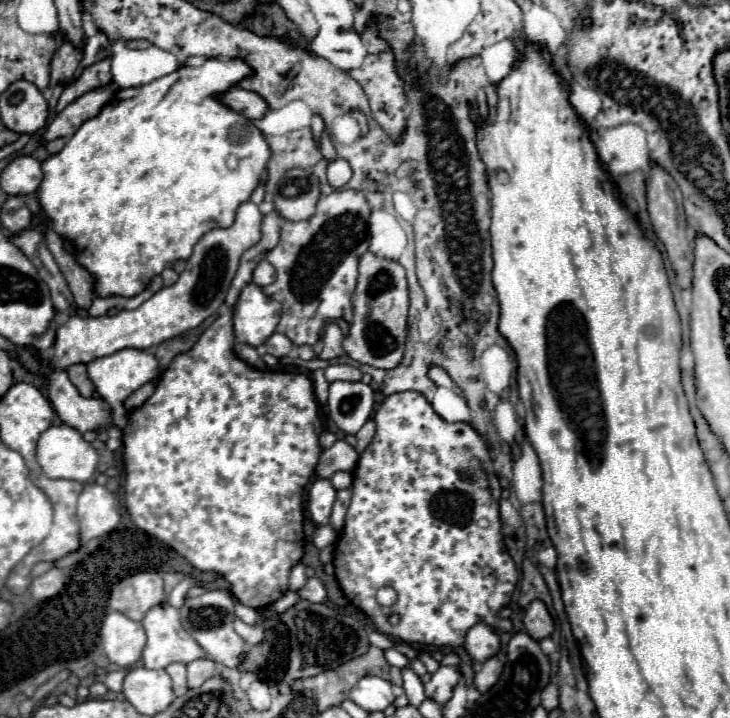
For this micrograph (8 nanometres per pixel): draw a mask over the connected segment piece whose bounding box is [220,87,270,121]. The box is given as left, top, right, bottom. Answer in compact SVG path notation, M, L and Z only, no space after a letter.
M232 87L228 93L220 97L220 101L228 105L230 109L238 111L240 115L254 119L254 121L262 119L270 111L268 101L264 101L258 93L248 93L246 89L240 89L240 87Z

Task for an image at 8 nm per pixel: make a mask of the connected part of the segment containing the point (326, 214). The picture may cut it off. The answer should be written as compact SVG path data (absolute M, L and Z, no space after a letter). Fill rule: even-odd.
M340 189L340 191L334 191L332 195L326 195L326 197L320 197L318 201L318 207L316 207L316 215L308 221L284 221L282 223L282 239L280 243L268 253L268 263L276 269L276 281L268 287L264 287L264 293L268 293L268 297L276 299L278 303L282 303L282 317L280 317L280 323L276 327L278 333L284 333L294 345L316 345L318 339L320 339L320 329L324 325L324 321L346 321L346 323L352 323L352 293L356 289L356 277L358 277L358 261L360 257L368 251L368 221L366 221L366 215L370 213L370 205L366 201L366 197L360 193L360 191L354 191L354 189Z

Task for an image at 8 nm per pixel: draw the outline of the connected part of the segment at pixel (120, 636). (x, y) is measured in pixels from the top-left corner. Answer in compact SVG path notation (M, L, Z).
M110 611L102 619L100 641L106 651L106 657L112 663L120 667L132 667L140 659L146 633L138 621L132 621L122 613Z

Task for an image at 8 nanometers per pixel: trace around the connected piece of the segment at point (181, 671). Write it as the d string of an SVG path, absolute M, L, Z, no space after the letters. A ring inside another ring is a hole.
M172 663L166 667L166 671L170 673L172 681L174 681L174 693L180 697L188 691L188 685L186 685L186 665L184 663Z

